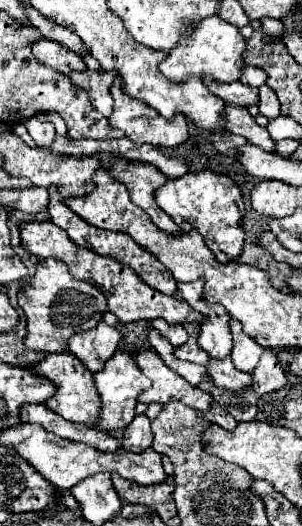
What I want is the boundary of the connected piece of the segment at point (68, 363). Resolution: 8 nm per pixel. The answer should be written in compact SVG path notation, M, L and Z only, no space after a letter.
M50 353L42 361L38 361L32 369L38 375L48 377L56 385L56 395L44 403L48 409L62 415L68 421L84 423L88 427L94 427L98 423L98 419L100 419L100 397L96 393L94 375L88 373L88 369L84 369L82 361L78 361L72 353L56 353L56 355Z

